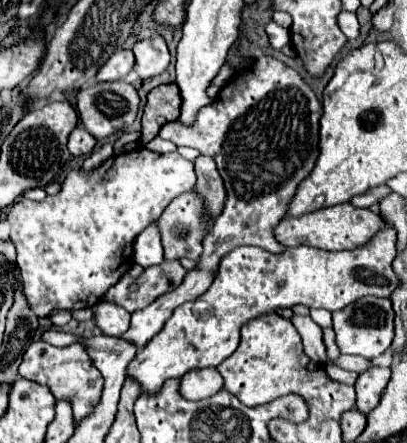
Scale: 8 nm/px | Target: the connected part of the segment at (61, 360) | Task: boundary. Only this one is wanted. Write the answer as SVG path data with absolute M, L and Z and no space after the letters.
M34 341L24 353L24 359L18 367L18 373L24 379L30 379L30 381L36 381L40 385L50 387L56 401L68 399L72 405L72 415L74 415L76 425L84 417L88 417L96 409L96 405L100 403L104 379L102 379L102 373L94 367L94 363L86 351L86 345L82 341L76 341L68 347L54 347L46 341Z

